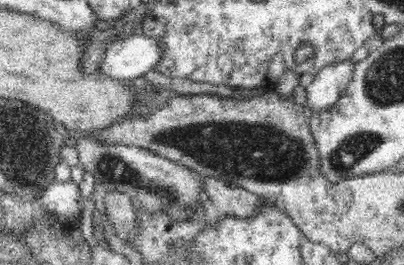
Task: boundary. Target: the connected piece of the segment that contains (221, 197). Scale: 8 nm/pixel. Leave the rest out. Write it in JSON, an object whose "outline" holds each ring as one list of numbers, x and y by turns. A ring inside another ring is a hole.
{"outline":[[205,177,205,193,214,201,214,211,220,216,251,218,255,216,266,201,259,193,246,191,225,181]]}

